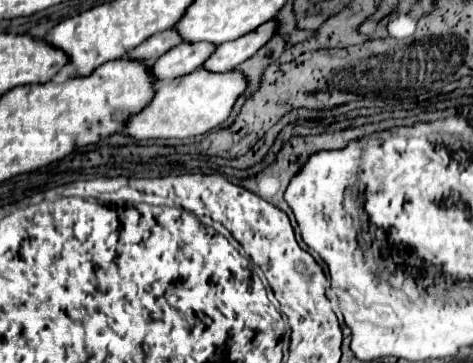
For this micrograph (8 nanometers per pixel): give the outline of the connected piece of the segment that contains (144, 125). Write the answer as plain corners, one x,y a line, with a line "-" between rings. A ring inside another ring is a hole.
198,68
192,74
180,76
176,80
164,80
156,84
156,96
152,96
148,108
142,108
128,124
124,124
122,134
134,140
154,140
154,138
194,138
210,132
220,122
224,122
234,106
236,98
246,90
246,80
238,70
226,74
212,74

